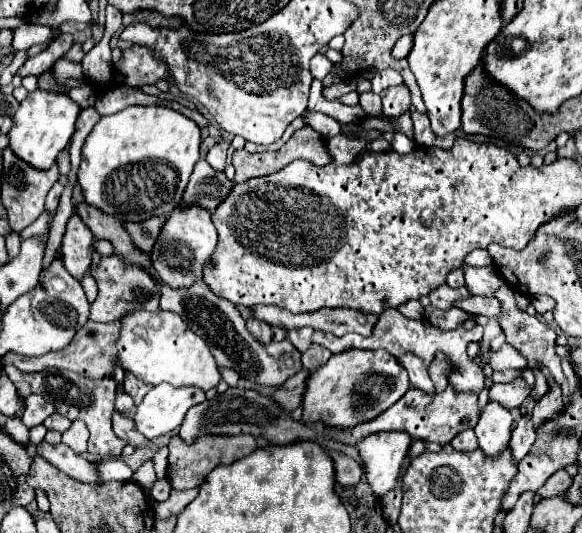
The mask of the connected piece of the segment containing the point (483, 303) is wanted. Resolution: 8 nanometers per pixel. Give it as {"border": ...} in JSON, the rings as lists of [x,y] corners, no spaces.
{"border":[[[472,296],[472,298],[466,298],[464,302],[456,302],[456,308],[464,312],[478,312],[488,318],[498,318],[500,314],[500,302],[494,296],[488,296],[488,298]]]}

